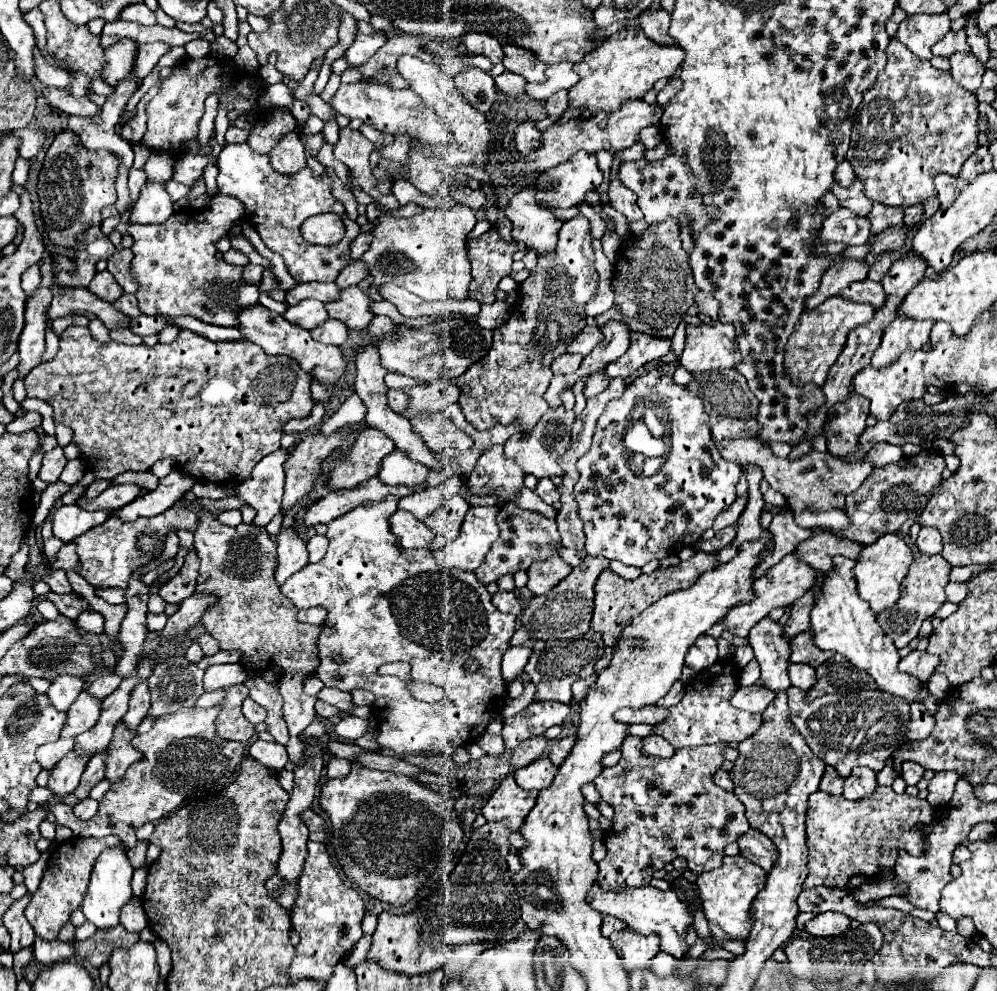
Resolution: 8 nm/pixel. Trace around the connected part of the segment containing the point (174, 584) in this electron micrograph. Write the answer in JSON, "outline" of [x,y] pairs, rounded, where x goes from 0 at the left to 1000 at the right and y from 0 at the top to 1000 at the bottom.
{"outline":[[[192,556],[186,562],[184,572],[180,574],[180,578],[170,584],[159,600],[168,606],[168,608],[182,608],[186,602],[190,602],[196,596],[196,584],[198,584],[198,574],[200,574],[200,564],[196,562],[196,556]]]}

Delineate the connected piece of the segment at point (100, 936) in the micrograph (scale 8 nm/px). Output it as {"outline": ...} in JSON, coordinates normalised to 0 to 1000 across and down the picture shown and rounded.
{"outline":[[[117,933],[115,937],[107,937],[103,941],[95,941],[91,948],[85,950],[75,950],[75,962],[83,968],[87,968],[91,974],[101,976],[101,972],[105,972],[115,956],[123,956],[123,954],[133,954],[133,950],[137,950],[139,943],[137,941],[129,941],[125,935]]]}

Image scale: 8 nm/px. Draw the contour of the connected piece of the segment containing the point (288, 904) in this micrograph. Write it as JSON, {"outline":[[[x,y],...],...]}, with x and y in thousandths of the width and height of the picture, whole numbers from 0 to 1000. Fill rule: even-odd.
{"outline":[[[299,890],[292,891],[280,903],[278,910],[288,918],[292,918],[299,901]]]}

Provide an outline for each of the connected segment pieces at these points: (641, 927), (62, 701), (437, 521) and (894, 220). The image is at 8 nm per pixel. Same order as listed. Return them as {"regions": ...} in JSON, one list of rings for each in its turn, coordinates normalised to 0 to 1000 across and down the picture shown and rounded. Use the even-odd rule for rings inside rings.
{"regions":[[[[595,891],[595,895],[589,901],[589,909],[595,917],[603,919],[605,923],[615,923],[625,927],[639,941],[645,943],[659,941],[663,946],[663,958],[673,962],[677,968],[683,968],[687,960],[691,960],[691,956],[687,954],[687,937],[695,933],[695,923],[691,923],[691,917],[681,909],[677,899],[673,897],[663,899],[649,893],[649,895],[631,895],[631,897],[621,895],[621,897],[607,899],[601,895],[601,891]]],[[[57,683],[51,689],[47,703],[51,705],[51,709],[55,711],[57,717],[67,719],[69,713],[73,711],[75,703],[83,697],[83,693],[85,693],[85,687],[79,687],[77,683]]],[[[456,499],[446,510],[442,510],[436,518],[432,518],[432,522],[428,522],[426,530],[436,538],[436,546],[432,548],[434,554],[448,550],[460,540],[460,534],[470,514],[472,510],[462,499]]],[[[876,205],[876,211],[870,219],[874,224],[874,236],[879,237],[894,227],[904,227],[906,225],[906,211]]]]}

